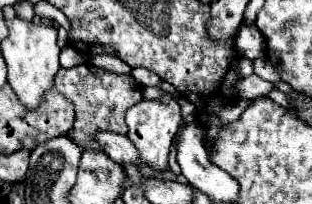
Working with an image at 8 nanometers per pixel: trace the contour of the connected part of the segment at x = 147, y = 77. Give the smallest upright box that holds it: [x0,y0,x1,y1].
[131,68,161,86]

